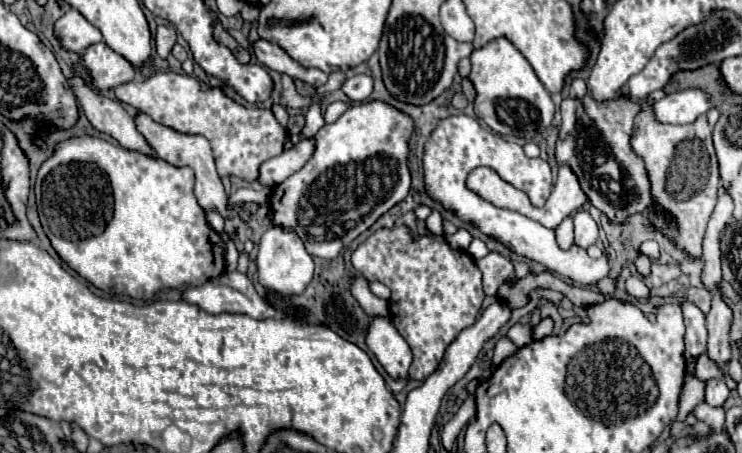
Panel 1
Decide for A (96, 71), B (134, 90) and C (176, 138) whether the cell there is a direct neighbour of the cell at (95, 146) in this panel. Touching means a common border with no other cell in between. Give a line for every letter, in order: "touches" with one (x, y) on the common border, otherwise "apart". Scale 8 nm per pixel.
A: apart
B: apart
C: touches (193, 174)

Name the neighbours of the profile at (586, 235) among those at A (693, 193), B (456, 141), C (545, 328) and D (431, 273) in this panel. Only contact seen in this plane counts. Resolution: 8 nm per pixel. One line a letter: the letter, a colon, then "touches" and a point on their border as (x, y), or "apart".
A: apart
B: touches (578, 246)
C: apart
D: apart

